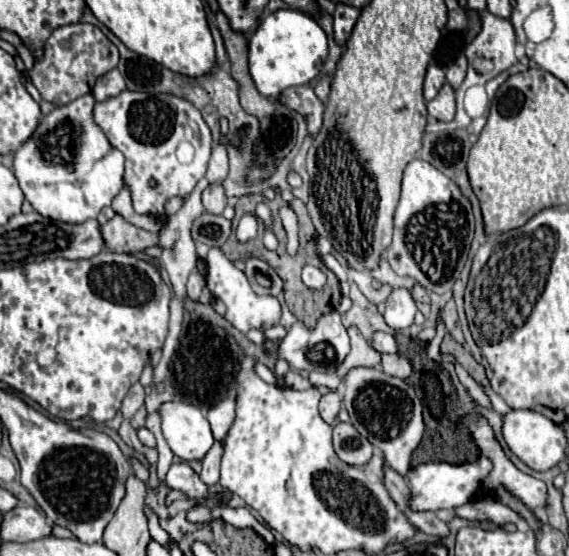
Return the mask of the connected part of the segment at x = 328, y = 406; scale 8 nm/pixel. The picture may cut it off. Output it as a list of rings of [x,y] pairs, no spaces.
[[[329,391],[327,395],[323,395],[323,399],[319,403],[319,413],[321,413],[325,423],[333,425],[335,419],[337,419],[339,409],[341,409],[341,397],[335,391]]]

